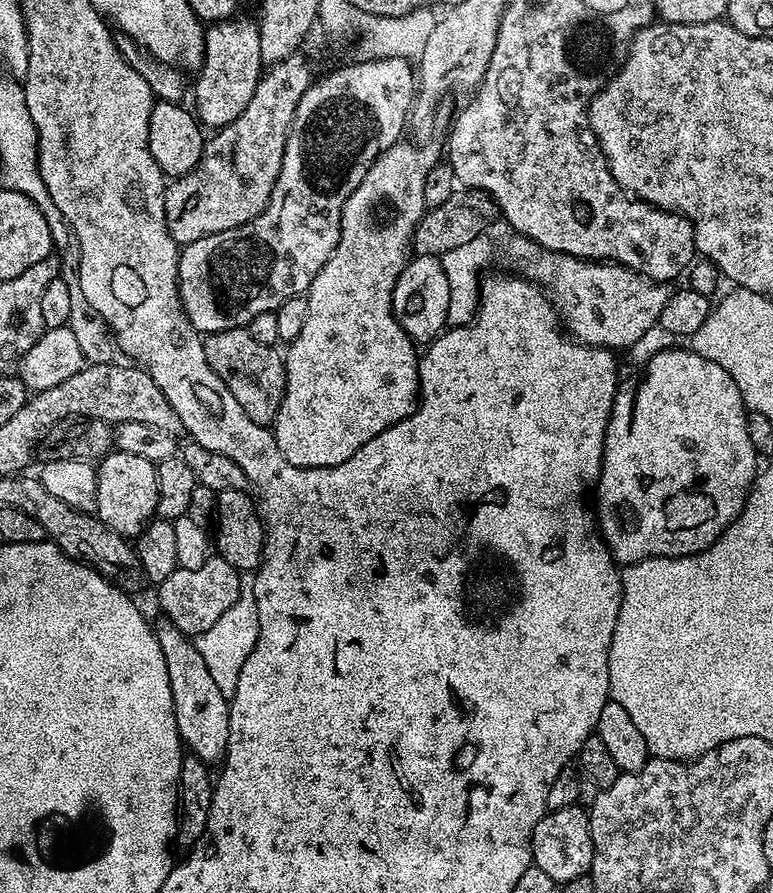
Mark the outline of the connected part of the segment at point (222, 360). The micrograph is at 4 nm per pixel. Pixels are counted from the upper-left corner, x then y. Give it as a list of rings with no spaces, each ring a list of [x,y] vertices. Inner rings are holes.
[[[231,328],[225,332],[213,332],[203,337],[206,362],[226,382],[230,394],[238,400],[238,406],[250,414],[254,422],[268,426],[275,421],[276,411],[284,397],[284,356],[276,353],[273,345],[254,342],[244,328]]]

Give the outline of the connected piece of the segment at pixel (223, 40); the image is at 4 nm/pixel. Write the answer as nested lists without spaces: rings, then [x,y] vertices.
[[[229,18],[216,23],[205,31],[204,63],[195,73],[196,77],[196,108],[194,115],[201,125],[208,130],[219,130],[250,103],[254,98],[254,90],[262,75],[260,58],[260,29],[257,21]]]

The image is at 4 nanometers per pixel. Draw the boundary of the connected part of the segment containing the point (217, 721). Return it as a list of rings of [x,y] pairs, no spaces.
[[[161,624],[155,633],[158,646],[162,646],[162,654],[166,658],[166,674],[170,674],[170,694],[181,745],[205,764],[215,765],[215,760],[216,763],[223,761],[230,742],[229,697],[224,696],[222,690],[218,690],[214,678],[210,678],[210,670],[206,670],[193,637],[172,624]]]

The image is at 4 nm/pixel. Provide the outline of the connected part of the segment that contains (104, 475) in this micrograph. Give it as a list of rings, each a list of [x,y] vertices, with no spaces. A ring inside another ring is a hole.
[[[111,451],[96,468],[98,478],[98,502],[95,515],[119,536],[135,538],[140,535],[149,520],[156,516],[158,506],[158,478],[156,465],[138,454]]]

